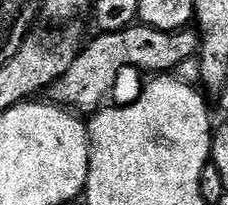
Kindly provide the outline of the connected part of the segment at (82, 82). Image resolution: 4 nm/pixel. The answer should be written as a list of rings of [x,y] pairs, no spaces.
[[[134,24],[114,34],[98,33],[96,37],[90,46],[88,43],[82,49],[75,64],[71,64],[71,68],[67,68],[67,72],[63,72],[61,79],[51,88],[52,101],[56,105],[73,112],[96,111],[102,105],[100,102],[112,92],[117,77],[124,70],[146,70],[149,76],[173,72],[176,66],[183,65],[189,57],[192,59],[199,47],[199,34],[193,28],[163,32],[150,26]]]

